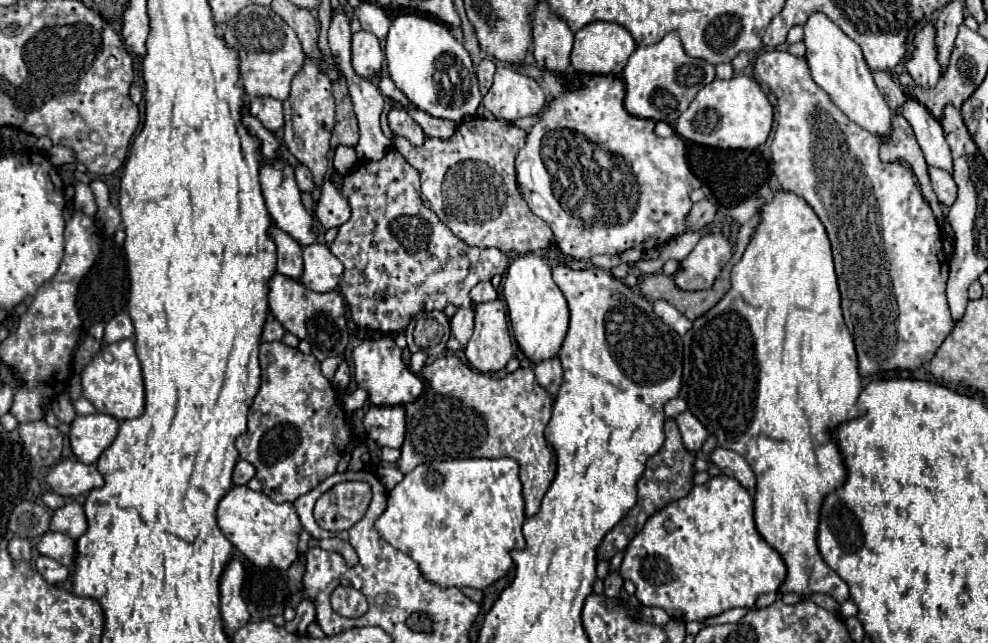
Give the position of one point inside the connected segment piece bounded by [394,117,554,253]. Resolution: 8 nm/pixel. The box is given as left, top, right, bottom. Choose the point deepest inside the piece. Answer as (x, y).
(483, 213)

